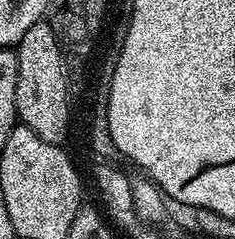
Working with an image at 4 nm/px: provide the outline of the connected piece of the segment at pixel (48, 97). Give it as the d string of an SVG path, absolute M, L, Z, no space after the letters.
M45 20L37 21L16 46L18 74L16 75L16 111L18 121L26 125L40 139L52 143L62 137L66 126L66 102L62 74L59 73L56 35Z

